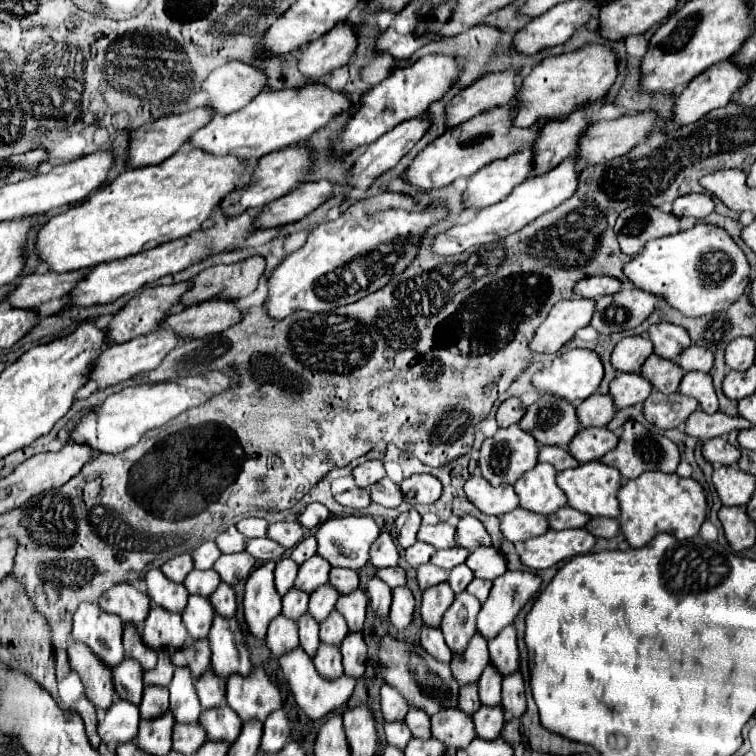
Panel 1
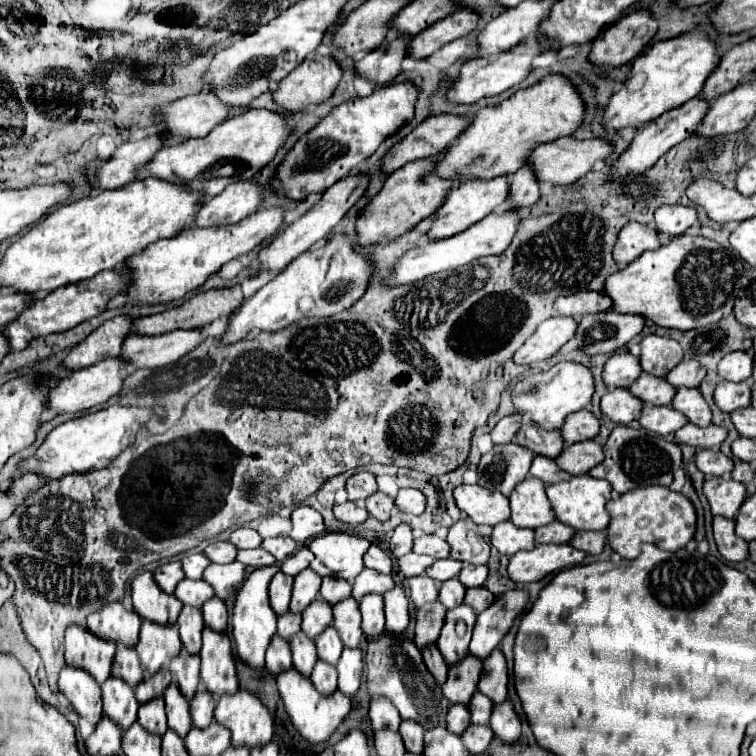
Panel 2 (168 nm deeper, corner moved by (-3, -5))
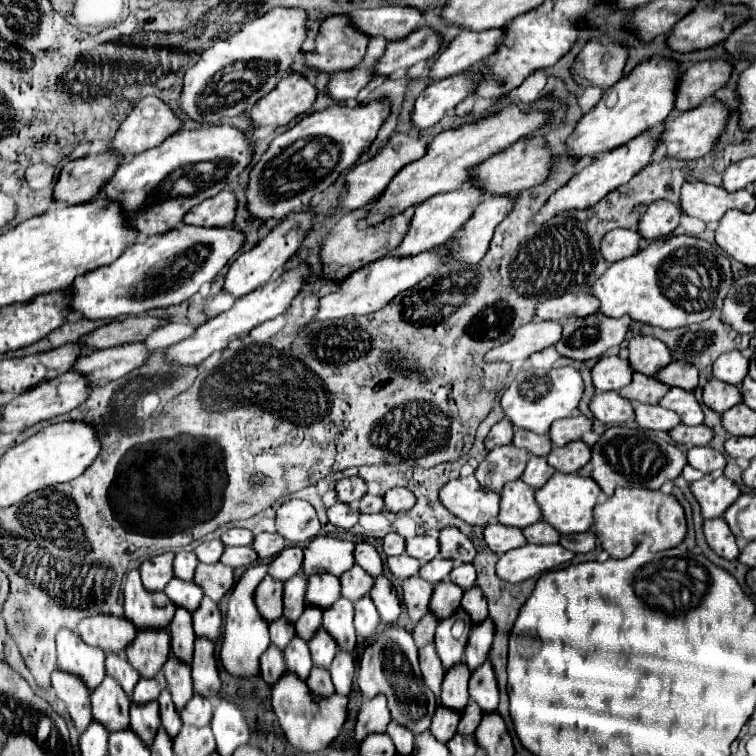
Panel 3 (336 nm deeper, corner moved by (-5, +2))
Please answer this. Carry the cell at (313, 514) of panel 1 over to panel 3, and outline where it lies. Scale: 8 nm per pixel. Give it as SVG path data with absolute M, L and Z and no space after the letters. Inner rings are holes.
M288 500L276 512L276 528L288 542L308 542L320 534L316 510L306 500Z

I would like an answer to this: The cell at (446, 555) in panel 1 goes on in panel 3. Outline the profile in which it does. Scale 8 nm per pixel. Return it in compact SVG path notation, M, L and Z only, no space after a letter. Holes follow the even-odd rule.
M434 558L432 562L426 562L422 568L420 568L420 578L436 584L436 582L442 582L450 576L454 568L454 562L452 560L444 560L444 558Z

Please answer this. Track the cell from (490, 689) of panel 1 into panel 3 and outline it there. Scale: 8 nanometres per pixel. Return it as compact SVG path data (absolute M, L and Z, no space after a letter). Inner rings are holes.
M468 704L468 706L464 708L464 712L462 712L458 732L460 732L460 734L474 734L474 732L476 732L476 726L480 724L480 718L482 718L480 706Z

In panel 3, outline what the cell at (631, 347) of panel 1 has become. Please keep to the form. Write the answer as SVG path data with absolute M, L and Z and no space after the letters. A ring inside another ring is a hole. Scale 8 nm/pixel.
M618 354L602 356L598 364L592 368L592 380L596 390L606 392L606 390L620 390L632 382L634 368L630 366L628 360L620 358Z

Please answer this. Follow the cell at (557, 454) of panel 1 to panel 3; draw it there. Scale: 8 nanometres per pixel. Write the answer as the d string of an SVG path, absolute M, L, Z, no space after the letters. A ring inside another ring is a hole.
M530 456L528 460L528 466L522 474L522 480L528 482L532 488L542 488L552 476L556 474L556 470L546 462L546 458L542 456Z

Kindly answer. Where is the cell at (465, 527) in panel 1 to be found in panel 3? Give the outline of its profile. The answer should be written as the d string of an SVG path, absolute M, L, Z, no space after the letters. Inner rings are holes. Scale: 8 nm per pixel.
M448 526L440 530L440 556L456 562L472 562L476 558L476 548L472 540L462 534L456 526Z

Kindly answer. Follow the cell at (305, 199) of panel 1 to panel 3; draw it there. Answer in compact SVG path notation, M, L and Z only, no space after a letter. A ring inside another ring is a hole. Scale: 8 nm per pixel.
M184 224L164 234L146 236L112 264L88 272L70 286L74 294L72 310L82 312L90 320L116 320L126 316L140 316L150 308L174 306L194 296L202 284L212 282L214 276L230 262L230 258L244 246L246 234L234 226L206 228Z

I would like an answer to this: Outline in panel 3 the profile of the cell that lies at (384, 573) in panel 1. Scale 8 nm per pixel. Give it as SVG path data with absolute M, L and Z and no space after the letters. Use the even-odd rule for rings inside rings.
M358 564L352 566L352 570L344 572L340 576L340 582L342 582L342 596L348 598L350 602L356 602L360 600L362 596L366 596L372 586L374 586L374 578L364 570L360 568Z

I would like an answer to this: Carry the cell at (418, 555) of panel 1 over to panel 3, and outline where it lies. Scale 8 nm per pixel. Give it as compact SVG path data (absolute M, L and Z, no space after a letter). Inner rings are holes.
M400 554L400 556L390 556L386 560L390 572L394 574L396 580L404 580L410 576L416 576L420 570L420 562L408 554Z

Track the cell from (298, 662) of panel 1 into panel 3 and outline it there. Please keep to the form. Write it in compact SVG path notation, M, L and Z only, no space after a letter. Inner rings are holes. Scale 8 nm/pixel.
M288 672L272 686L272 706L290 744L304 752L318 752L338 736L346 720L348 696L340 696L340 694L332 694L328 698L318 696L308 688L304 680Z

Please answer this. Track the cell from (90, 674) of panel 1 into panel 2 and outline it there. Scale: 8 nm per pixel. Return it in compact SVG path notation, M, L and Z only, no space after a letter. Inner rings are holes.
M66 665L58 677L58 691L66 695L80 717L88 719L94 725L102 719L100 685L88 677L86 671Z

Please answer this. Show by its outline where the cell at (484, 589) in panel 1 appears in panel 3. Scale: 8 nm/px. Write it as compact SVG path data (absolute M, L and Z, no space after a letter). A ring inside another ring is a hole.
M472 586L470 590L464 592L462 598L462 608L472 616L472 622L482 622L482 618L488 616L488 602L478 586Z

